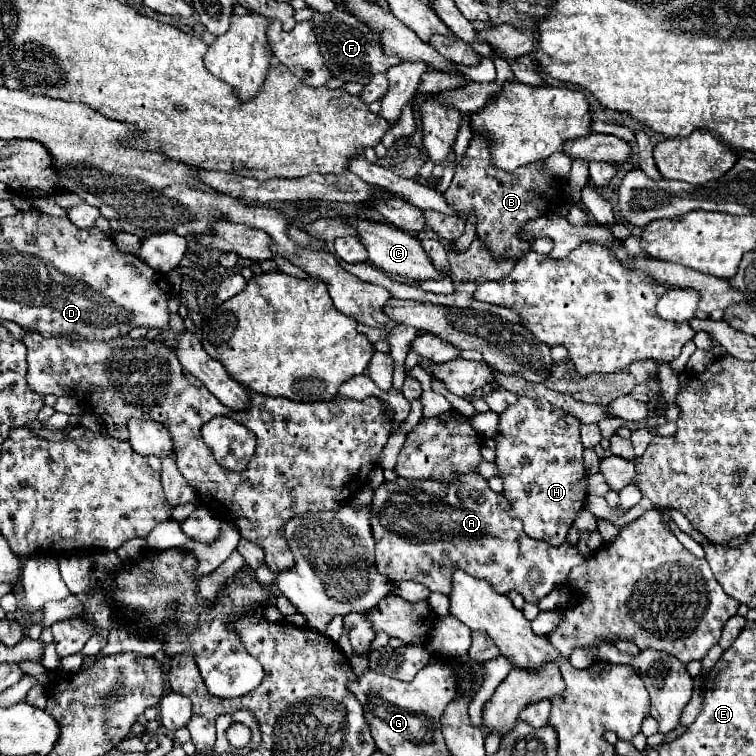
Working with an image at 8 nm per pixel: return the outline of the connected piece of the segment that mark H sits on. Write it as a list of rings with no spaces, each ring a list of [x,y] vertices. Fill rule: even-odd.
[[[518,397],[514,405],[510,405],[504,413],[500,413],[498,433],[496,433],[496,467],[504,481],[502,495],[512,505],[510,515],[518,517],[524,525],[524,531],[534,537],[548,541],[550,545],[558,547],[566,541],[568,529],[580,509],[584,509],[586,501],[586,471],[582,465],[582,443],[580,443],[580,421],[554,407],[546,399],[530,399]]]

